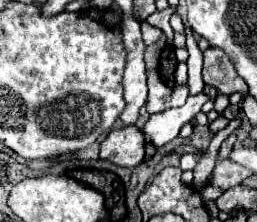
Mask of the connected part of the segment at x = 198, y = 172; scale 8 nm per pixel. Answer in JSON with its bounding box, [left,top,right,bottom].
[194,120,240,190]

